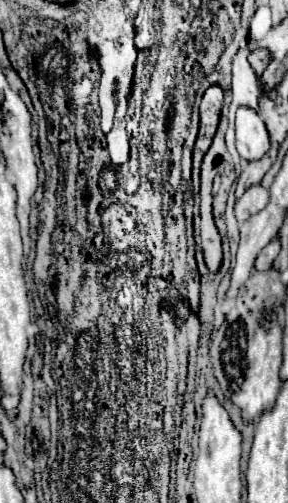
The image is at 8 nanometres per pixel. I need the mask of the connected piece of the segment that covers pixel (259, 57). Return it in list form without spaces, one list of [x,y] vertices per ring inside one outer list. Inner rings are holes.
[[[257,49],[249,55],[249,63],[253,65],[255,73],[261,73],[265,69],[265,65],[269,63],[269,53],[265,49]]]

